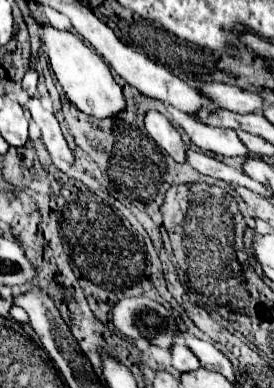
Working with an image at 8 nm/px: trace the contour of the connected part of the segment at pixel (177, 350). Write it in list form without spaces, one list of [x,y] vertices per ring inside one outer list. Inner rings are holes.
[[[175,338],[173,340],[173,368],[177,368],[179,372],[187,372],[187,370],[197,370],[201,368],[197,356],[191,352],[191,348],[183,342],[183,338]]]

